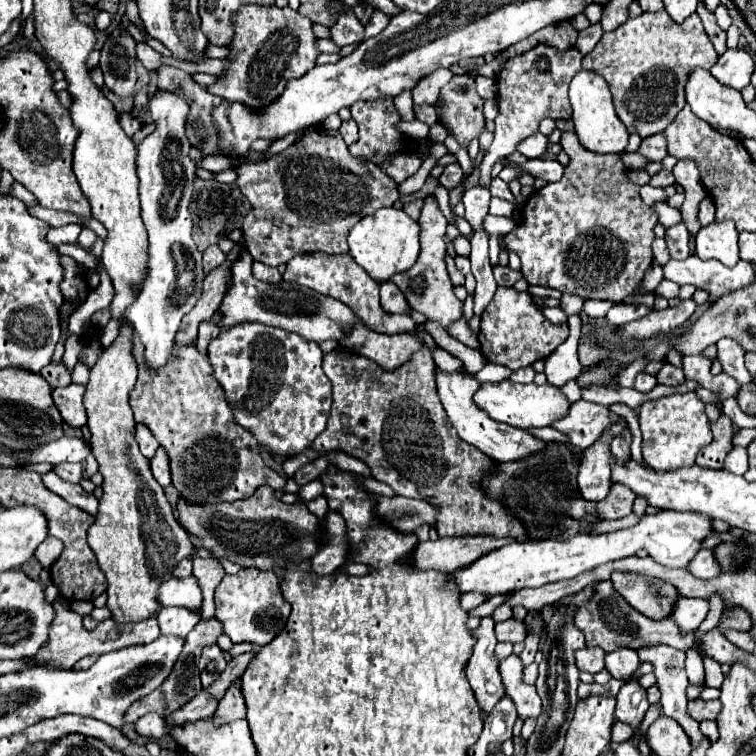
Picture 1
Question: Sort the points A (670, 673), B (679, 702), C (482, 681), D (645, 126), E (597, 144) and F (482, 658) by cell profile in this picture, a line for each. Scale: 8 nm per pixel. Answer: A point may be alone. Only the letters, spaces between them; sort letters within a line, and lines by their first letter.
A B
C F
D
E

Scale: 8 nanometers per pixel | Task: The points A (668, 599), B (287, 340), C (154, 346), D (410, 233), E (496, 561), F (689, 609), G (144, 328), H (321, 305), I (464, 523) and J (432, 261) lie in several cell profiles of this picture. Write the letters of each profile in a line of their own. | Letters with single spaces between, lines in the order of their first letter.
A
B
C G
D
E
F
H
I
J

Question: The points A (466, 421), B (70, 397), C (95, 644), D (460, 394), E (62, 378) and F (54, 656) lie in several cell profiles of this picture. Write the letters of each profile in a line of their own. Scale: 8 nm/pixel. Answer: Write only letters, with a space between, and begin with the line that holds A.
A D
B
C F
E

